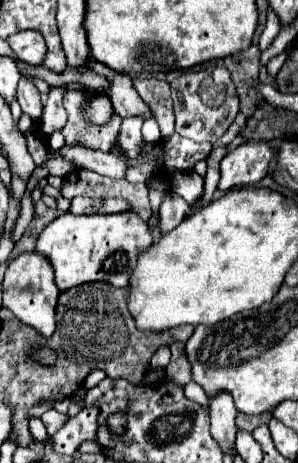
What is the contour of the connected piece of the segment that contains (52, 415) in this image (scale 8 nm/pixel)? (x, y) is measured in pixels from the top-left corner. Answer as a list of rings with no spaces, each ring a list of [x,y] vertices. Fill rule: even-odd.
[[[54,407],[52,409],[48,409],[44,415],[42,415],[42,421],[44,421],[44,425],[46,425],[46,429],[48,429],[48,435],[52,437],[66,421],[68,421],[70,417],[66,415],[66,413],[60,413],[60,411],[56,411]]]

